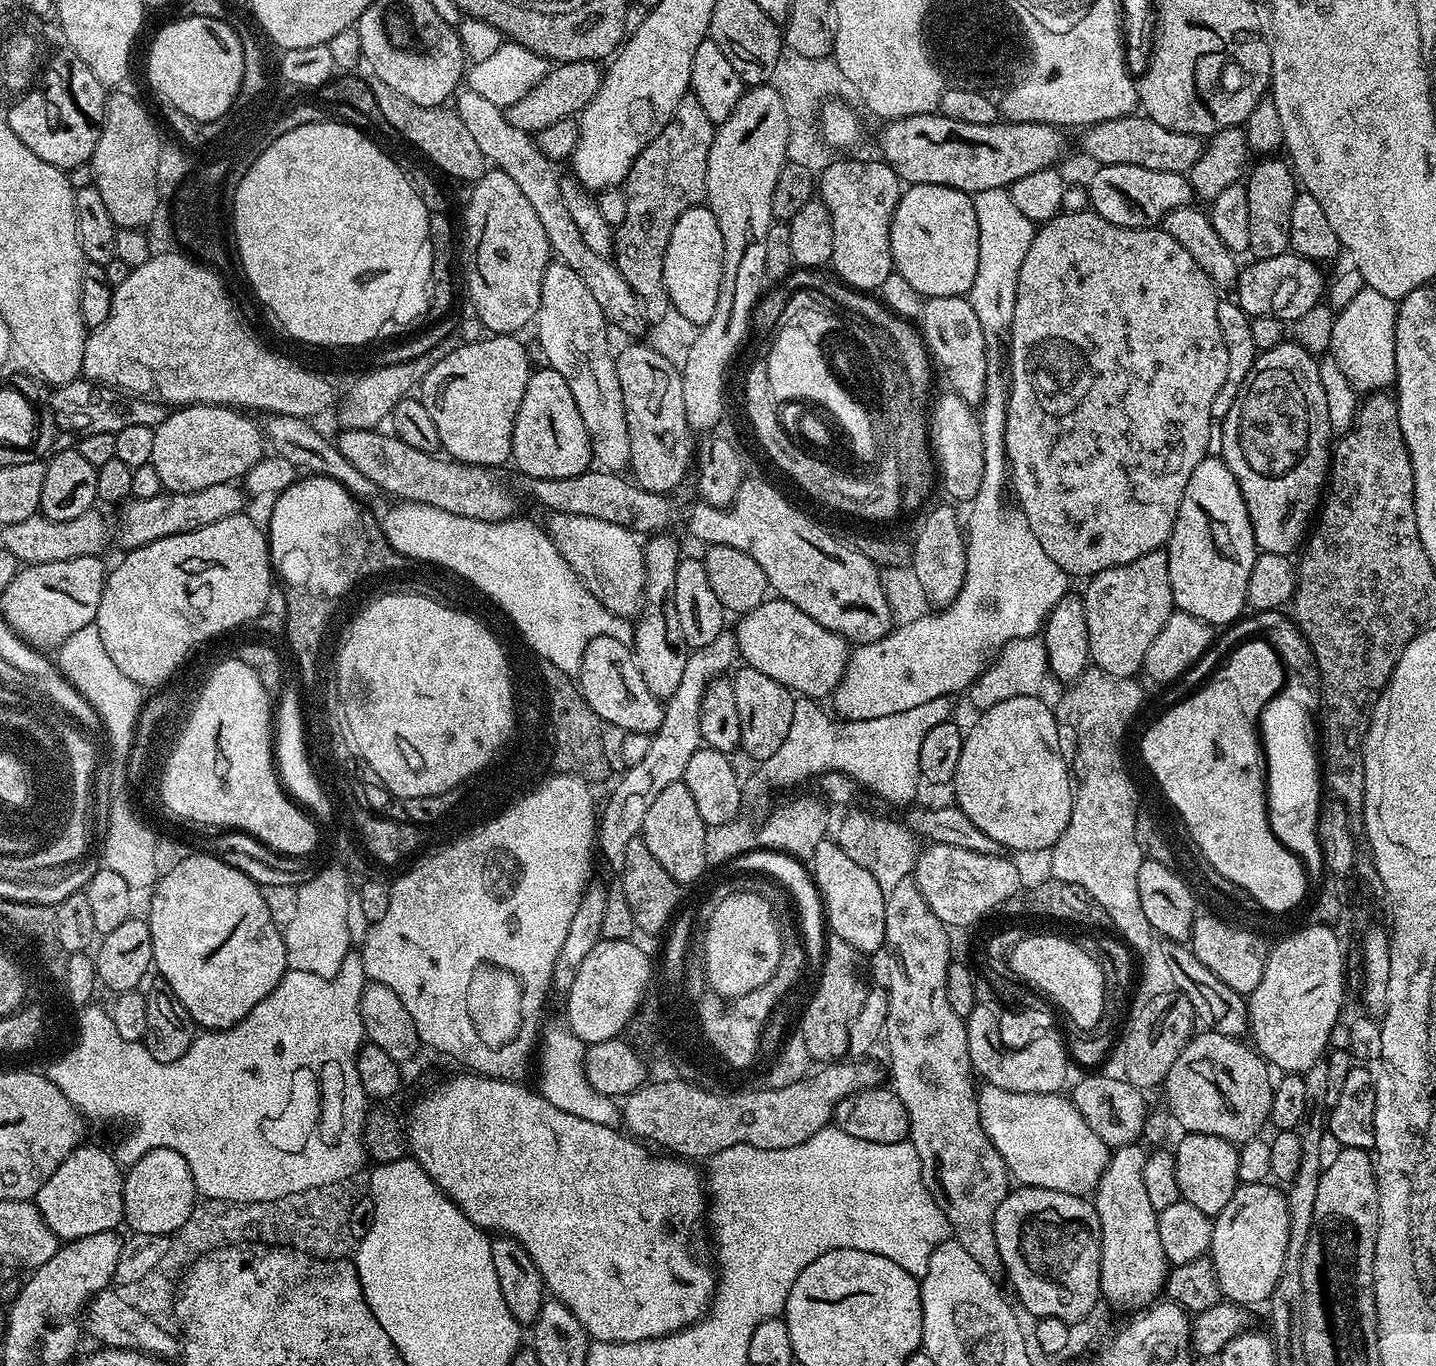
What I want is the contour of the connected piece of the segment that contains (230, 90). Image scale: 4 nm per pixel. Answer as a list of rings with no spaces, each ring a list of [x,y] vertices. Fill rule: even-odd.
[[[186,17],[186,18],[176,18],[173,24],[168,24],[156,37],[152,40],[152,49],[148,52],[148,80],[150,83],[156,87],[156,92],[162,97],[167,103],[174,105],[182,114],[186,114],[190,119],[198,121],[214,121],[223,116],[229,115],[231,110],[231,104],[234,102],[236,96],[240,90],[240,83],[243,80],[243,50],[242,42],[239,41],[238,34],[232,29],[231,25],[228,24],[227,19],[225,20],[215,20],[214,18],[204,18],[204,17]]]

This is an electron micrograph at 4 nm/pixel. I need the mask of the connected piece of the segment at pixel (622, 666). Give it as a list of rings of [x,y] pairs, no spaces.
[[[602,634],[595,636],[583,654],[582,666],[577,673],[579,691],[600,721],[621,726],[624,732],[655,735],[662,724],[664,707],[661,699],[650,693],[638,670],[631,647],[621,637]]]

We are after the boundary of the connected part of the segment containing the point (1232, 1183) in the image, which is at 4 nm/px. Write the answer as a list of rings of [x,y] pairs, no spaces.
[[[1192,1133],[1181,1135],[1174,1147],[1177,1188],[1180,1199],[1202,1210],[1202,1214],[1215,1216],[1226,1210],[1226,1202],[1234,1198],[1240,1184],[1238,1178],[1238,1148],[1235,1143],[1210,1134]]]

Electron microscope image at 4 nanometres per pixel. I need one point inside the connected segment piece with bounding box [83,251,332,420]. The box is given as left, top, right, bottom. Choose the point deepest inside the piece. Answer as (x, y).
(172, 335)

